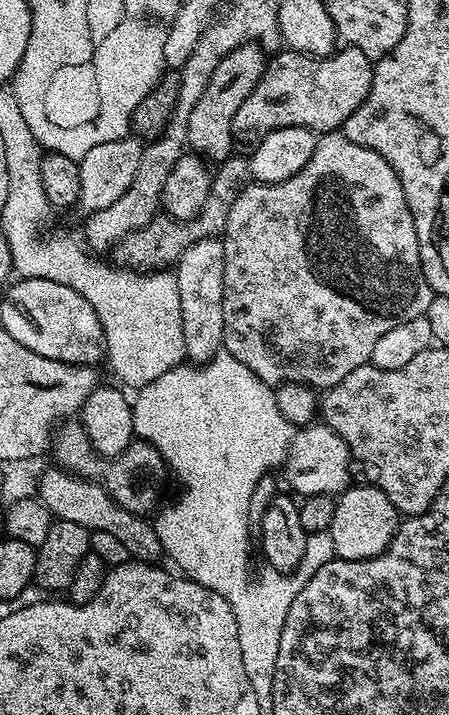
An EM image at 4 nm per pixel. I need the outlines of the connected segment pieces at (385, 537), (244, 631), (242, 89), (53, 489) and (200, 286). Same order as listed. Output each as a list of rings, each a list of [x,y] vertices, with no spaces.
[[[363,482],[349,486],[345,492],[339,493],[336,500],[330,529],[332,548],[336,551],[333,553],[341,560],[370,560],[380,556],[390,546],[401,519],[394,502],[390,502],[390,498],[382,494],[382,490]]]
[[[296,571],[287,572],[284,580],[208,580],[206,588],[226,598],[234,611],[246,678],[257,691],[270,690],[273,686],[282,627],[285,626],[291,603],[304,585],[303,580],[296,580]]]
[[[259,44],[238,46],[230,50],[230,54],[226,54],[218,66],[214,66],[214,74],[210,74],[210,82],[206,82],[202,99],[190,113],[187,140],[193,153],[216,164],[231,156],[234,150],[232,144],[236,140],[232,134],[234,114],[238,114],[238,106],[250,98],[254,86],[258,86],[265,67],[266,53]]]
[[[59,466],[51,467],[45,467],[39,478],[38,498],[50,509],[56,520],[78,522],[78,526],[87,528],[89,533],[111,534],[126,545],[129,557],[141,562],[156,562],[161,559],[160,539],[156,536],[155,527],[149,521],[147,524],[144,516],[136,516],[130,510],[118,506],[118,502],[114,502],[111,494],[100,484],[82,476],[69,474]]]
[[[213,238],[211,240],[199,240],[190,246],[190,250],[186,250],[186,254],[182,254],[182,258],[174,265],[174,271],[178,278],[178,302],[182,306],[182,338],[184,339],[184,351],[189,361],[195,362],[197,365],[208,363],[216,357],[217,352],[224,347],[224,319],[222,318],[222,294],[224,293],[224,242],[223,239]]]

